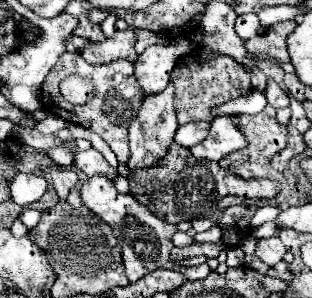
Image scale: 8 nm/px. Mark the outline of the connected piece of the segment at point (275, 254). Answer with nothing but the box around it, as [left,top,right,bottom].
[254,236,286,266]

